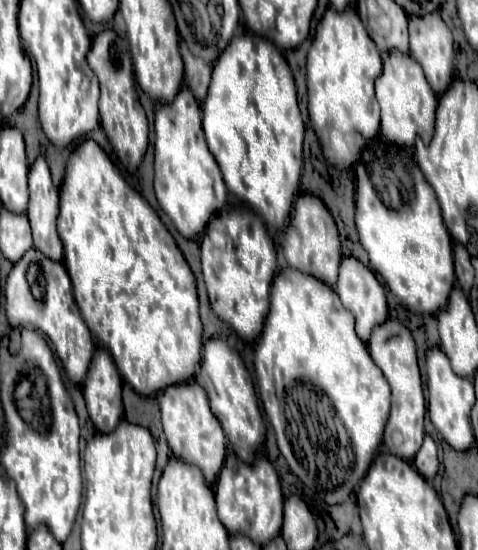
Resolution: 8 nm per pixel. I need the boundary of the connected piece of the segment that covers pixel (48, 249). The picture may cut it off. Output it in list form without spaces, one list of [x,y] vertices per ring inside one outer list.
[[[38,156],[36,162],[30,166],[28,186],[30,186],[30,204],[26,216],[32,226],[34,248],[52,260],[62,260],[64,246],[56,232],[58,190],[52,182],[44,156]]]

